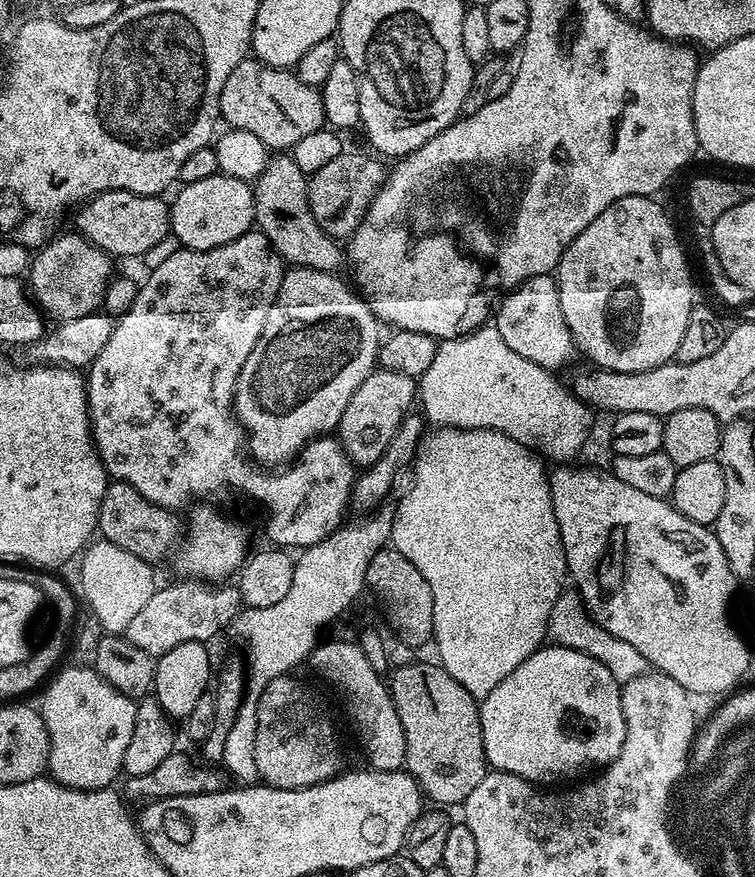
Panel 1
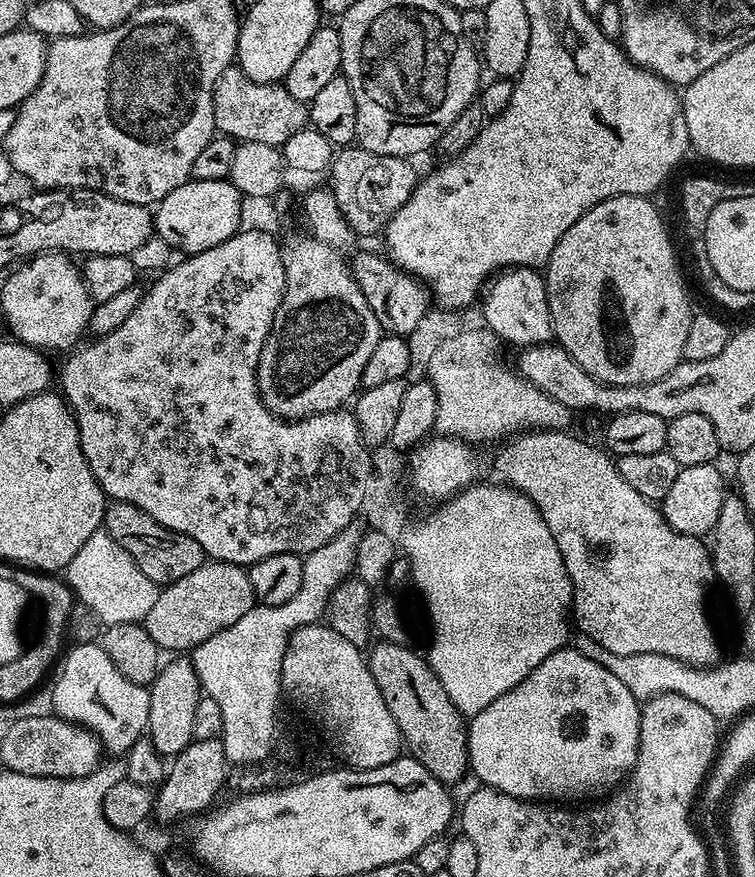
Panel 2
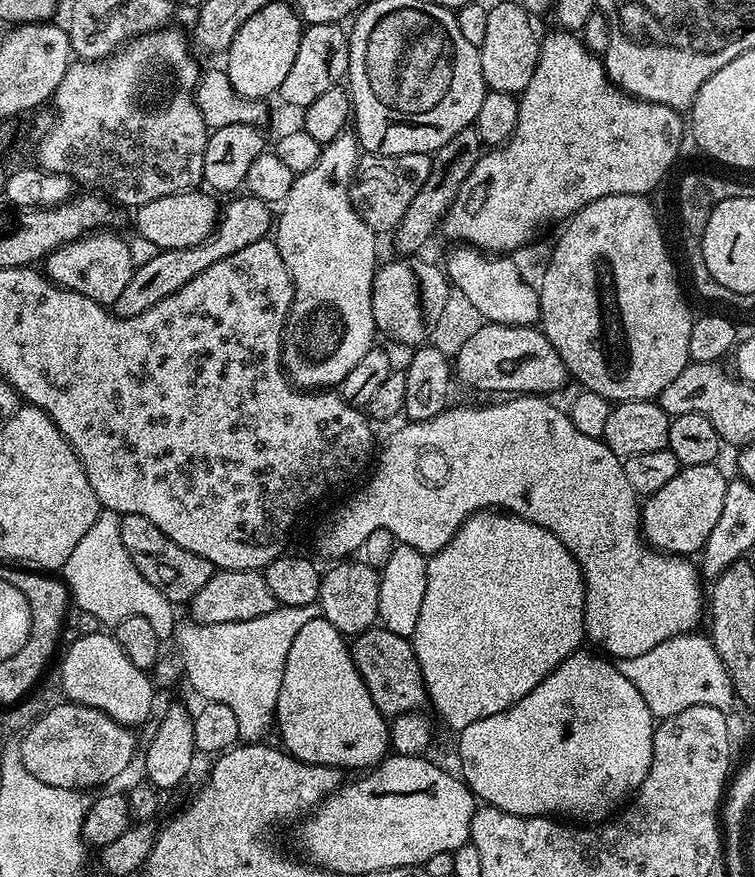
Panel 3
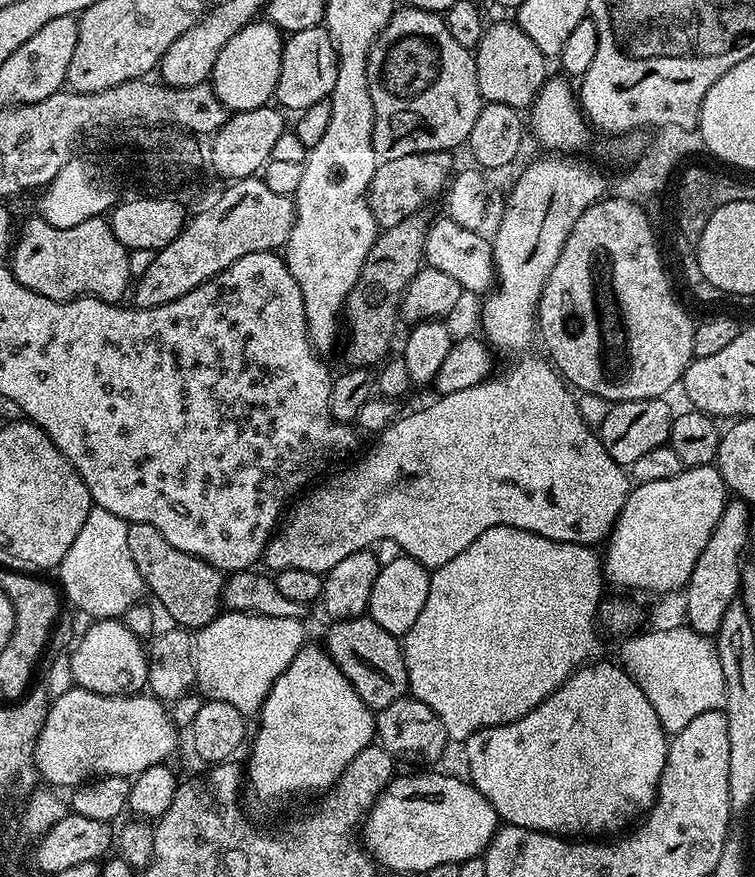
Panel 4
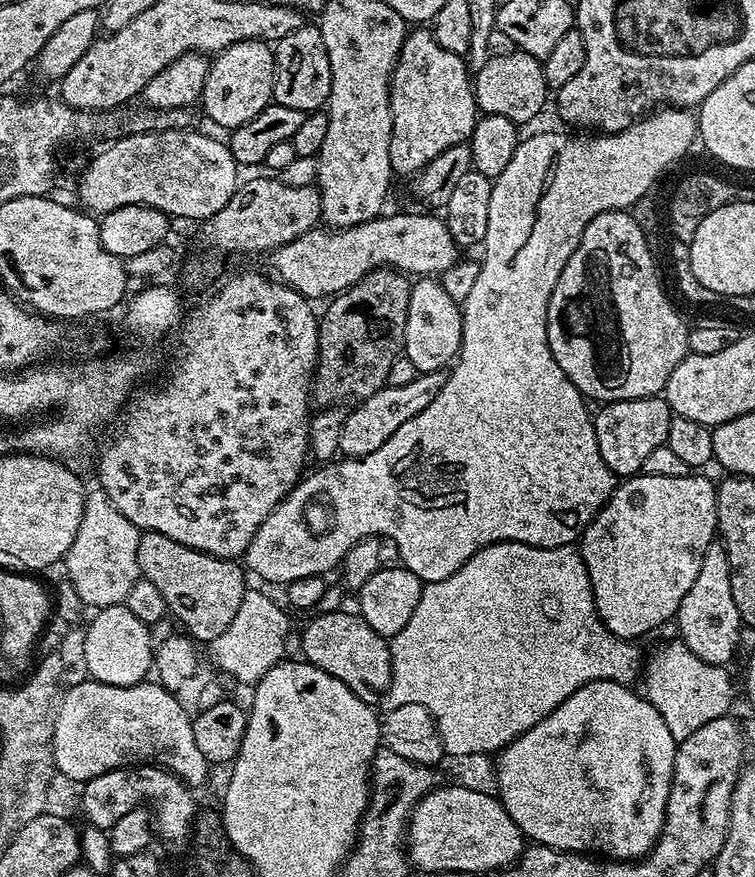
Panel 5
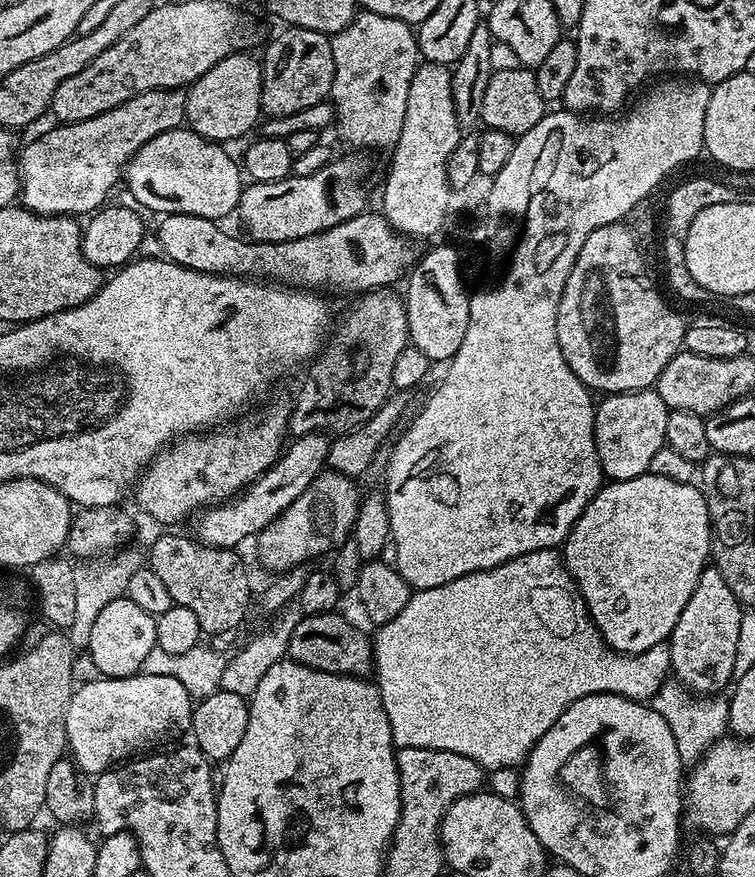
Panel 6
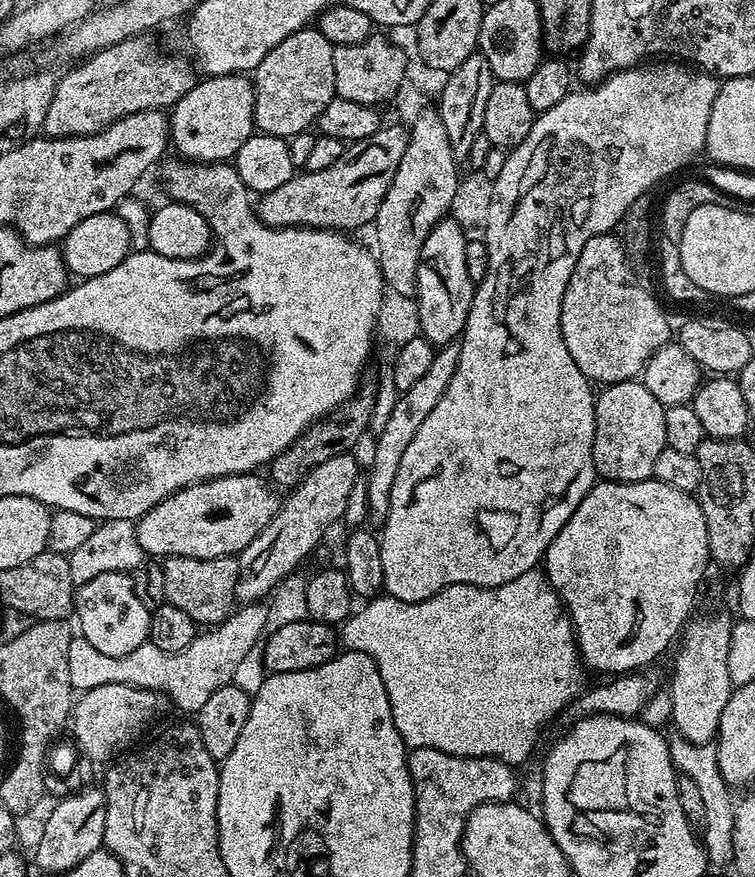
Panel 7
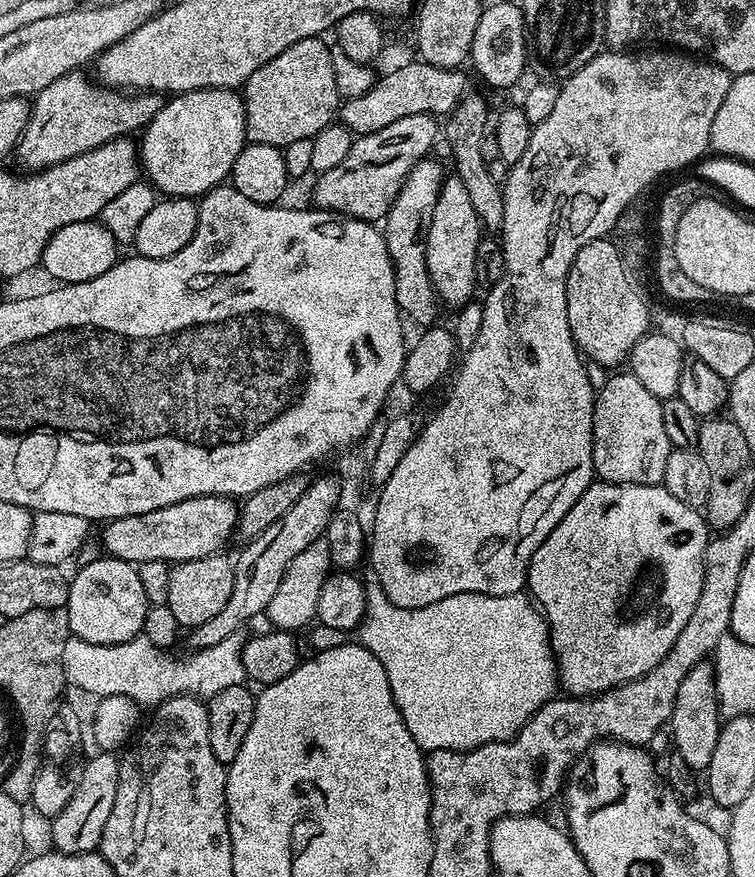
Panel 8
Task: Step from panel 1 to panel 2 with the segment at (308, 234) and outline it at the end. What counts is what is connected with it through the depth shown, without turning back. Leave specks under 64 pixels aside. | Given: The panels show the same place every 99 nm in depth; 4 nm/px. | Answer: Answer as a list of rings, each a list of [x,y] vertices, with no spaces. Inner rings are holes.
[[[353,251],[350,256],[352,277],[354,282],[358,282],[358,290],[362,290],[362,298],[366,298],[370,310],[374,310],[374,318],[378,318],[385,333],[407,338],[430,311],[430,296],[425,285],[415,276],[410,276],[401,268],[397,268],[387,255],[355,252]]]

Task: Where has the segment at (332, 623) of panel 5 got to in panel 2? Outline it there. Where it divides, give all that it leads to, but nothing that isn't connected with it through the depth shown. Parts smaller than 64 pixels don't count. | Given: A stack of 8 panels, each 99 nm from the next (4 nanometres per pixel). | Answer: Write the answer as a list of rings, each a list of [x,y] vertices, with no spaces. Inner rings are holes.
[[[376,643],[371,645],[366,656],[370,674],[374,674],[374,682],[378,682],[378,690],[382,690],[382,698],[390,714],[394,714],[394,722],[398,722],[407,751],[422,762],[422,766],[426,766],[434,778],[449,786],[455,785],[455,780],[462,779],[464,772],[466,776],[469,771],[465,716],[456,709],[454,702],[450,702],[450,694],[442,690],[442,682],[438,682],[434,670],[421,653],[419,656],[411,652],[407,643]]]

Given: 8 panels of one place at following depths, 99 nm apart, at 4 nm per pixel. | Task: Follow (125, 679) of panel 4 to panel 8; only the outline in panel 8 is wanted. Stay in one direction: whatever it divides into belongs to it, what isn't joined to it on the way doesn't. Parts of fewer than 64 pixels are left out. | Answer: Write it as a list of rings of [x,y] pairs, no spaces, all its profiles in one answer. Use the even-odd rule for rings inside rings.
[[[101,555],[101,560],[84,564],[70,580],[67,602],[70,633],[98,646],[114,646],[130,642],[141,635],[143,623],[150,607],[146,590],[142,590],[142,578],[137,565],[117,556]]]

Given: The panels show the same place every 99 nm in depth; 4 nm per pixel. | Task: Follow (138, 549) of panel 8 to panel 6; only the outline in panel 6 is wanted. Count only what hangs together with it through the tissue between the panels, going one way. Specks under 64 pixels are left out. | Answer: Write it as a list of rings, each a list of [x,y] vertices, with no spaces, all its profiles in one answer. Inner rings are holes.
[[[321,431],[295,437],[276,464],[263,472],[249,488],[226,504],[217,504],[207,509],[199,517],[199,543],[209,544],[211,548],[235,549],[240,546],[236,544],[243,540],[251,541],[259,536],[267,524],[273,524],[286,510],[286,506],[290,506],[294,498],[298,498],[298,494],[302,494],[302,490],[306,490],[306,486],[310,486],[310,482],[314,482],[314,478],[325,471],[331,445],[332,440]]]

